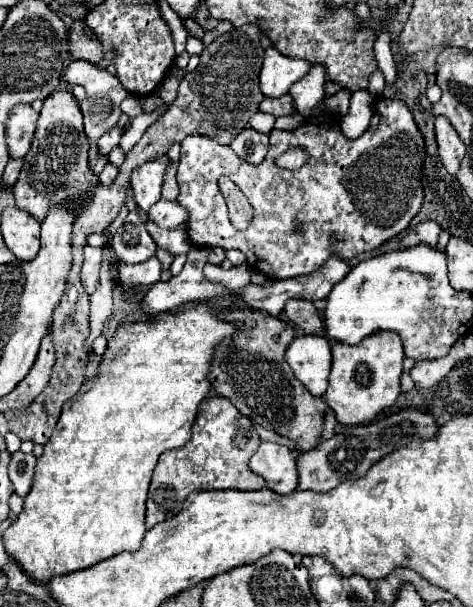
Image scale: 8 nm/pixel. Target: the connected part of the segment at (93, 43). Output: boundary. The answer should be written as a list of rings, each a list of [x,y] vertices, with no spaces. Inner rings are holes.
[[[76,21],[70,31],[70,53],[74,59],[84,59],[94,65],[104,59],[104,47],[100,47],[100,39],[88,31],[84,21]]]

